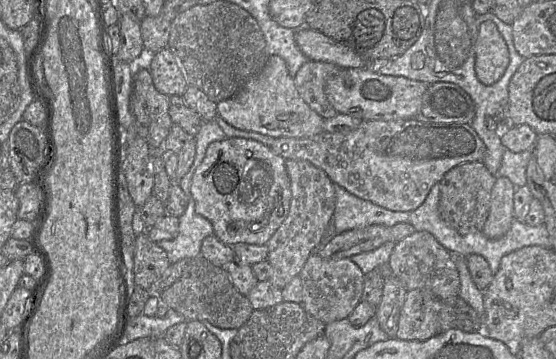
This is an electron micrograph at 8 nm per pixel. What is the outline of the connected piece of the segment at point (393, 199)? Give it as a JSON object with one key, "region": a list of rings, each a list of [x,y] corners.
{"region":[[[415,118],[412,119],[396,119],[396,120],[363,120],[361,124],[354,130],[347,133],[329,133],[323,131],[317,135],[308,138],[274,138],[269,148],[277,155],[285,160],[304,160],[312,163],[314,166],[323,170],[332,183],[337,184],[347,190],[349,193],[369,201],[375,205],[383,207],[391,211],[413,211],[419,207],[425,200],[430,188],[438,183],[443,175],[452,167],[467,162],[482,162],[485,155],[485,145],[479,138],[474,129],[468,124],[456,123],[432,123],[427,121],[420,121]]]}

